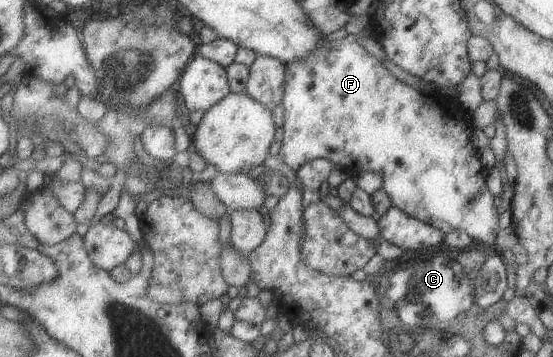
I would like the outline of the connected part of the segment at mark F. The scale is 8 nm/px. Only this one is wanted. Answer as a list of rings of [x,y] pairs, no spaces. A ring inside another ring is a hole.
[[[348,34],[343,39],[334,39],[328,41],[322,49],[318,47],[312,55],[308,55],[306,59],[298,59],[298,61],[290,61],[286,63],[286,90],[284,93],[283,107],[285,108],[285,123],[281,130],[281,150],[279,155],[284,163],[286,163],[294,171],[300,170],[306,163],[315,161],[316,159],[328,159],[332,161],[339,169],[354,175],[360,172],[373,172],[381,174],[383,177],[383,189],[388,193],[388,199],[391,206],[399,208],[400,211],[406,212],[408,216],[414,217],[422,221],[422,223],[430,224],[431,227],[442,231],[443,234],[452,231],[464,231],[472,240],[480,241],[486,245],[495,244],[496,231],[498,231],[499,211],[494,208],[493,196],[485,185],[486,170],[483,161],[479,158],[479,153],[472,143],[470,143],[470,131],[473,124],[471,115],[468,114],[456,101],[455,98],[443,95],[438,96],[434,93],[422,93],[414,89],[410,85],[398,81],[392,76],[392,73],[384,67],[382,60],[377,59],[374,55],[370,55],[358,41],[359,37]]]

